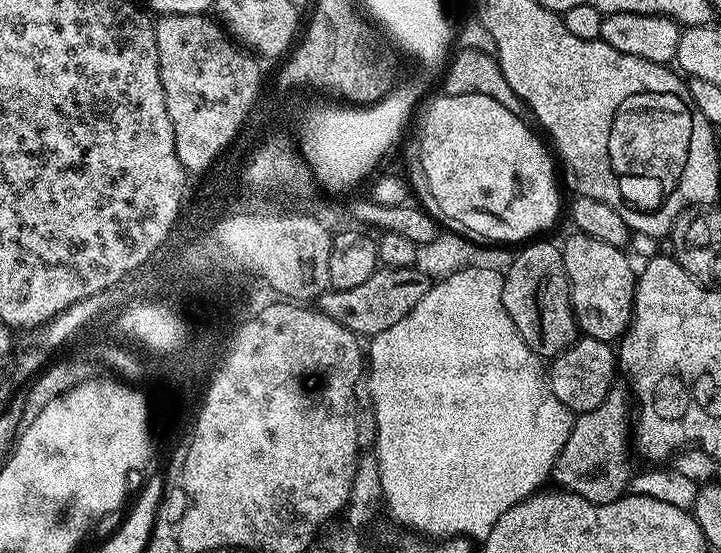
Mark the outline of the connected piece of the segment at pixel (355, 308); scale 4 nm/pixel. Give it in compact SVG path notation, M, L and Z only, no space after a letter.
M380 266L377 267L374 274L370 274L370 278L366 278L366 282L362 282L362 286L354 286L350 290L342 290L341 292L335 290L323 292L318 298L318 308L319 311L332 318L334 322L346 326L357 336L371 338L382 334L382 330L390 330L390 326L394 326L394 322L406 318L406 314L410 314L410 310L414 310L414 306L418 306L420 299L428 293L429 287L429 278L415 266L411 268L386 268Z

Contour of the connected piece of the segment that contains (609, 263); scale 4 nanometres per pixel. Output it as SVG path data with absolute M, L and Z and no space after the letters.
M581 232L563 241L562 251L577 329L590 338L619 341L632 320L637 269L632 269L621 249L606 246L606 242L598 242L598 238L590 238Z

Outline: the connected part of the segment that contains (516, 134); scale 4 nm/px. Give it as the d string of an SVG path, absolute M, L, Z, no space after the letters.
M486 94L437 96L420 116L420 168L424 171L424 184L436 203L435 211L461 224L465 233L484 240L497 240L500 244L519 245L547 233L544 231L560 216L561 188L549 145L543 139L540 141L525 121L510 114L502 102L486 98Z

